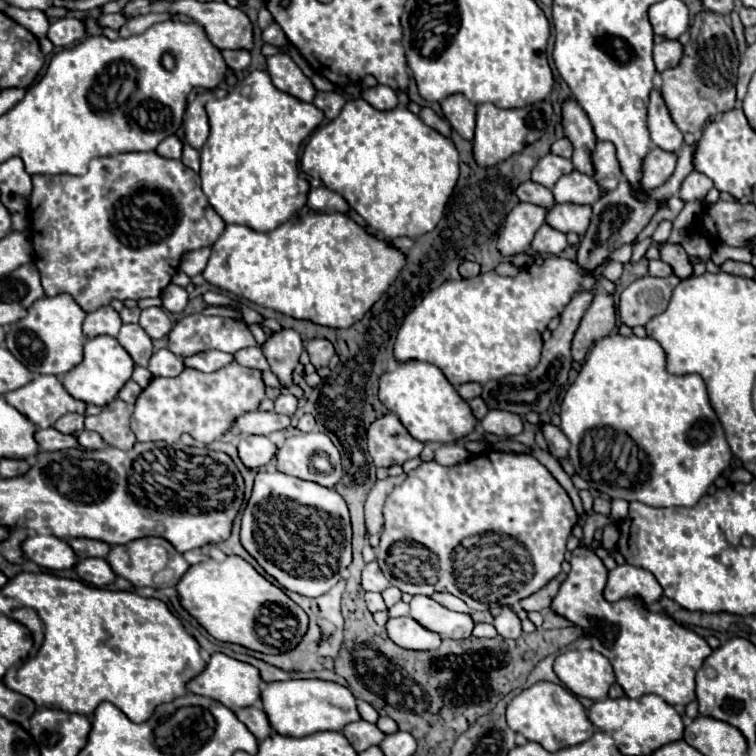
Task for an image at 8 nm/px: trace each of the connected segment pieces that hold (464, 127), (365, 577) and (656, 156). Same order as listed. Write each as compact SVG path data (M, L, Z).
M452 94L440 102L444 118L452 124L452 128L466 140L474 136L474 116L476 104L472 104L464 94Z
M368 562L362 570L362 588L364 590L372 590L372 592L382 592L384 588L388 588L388 580L384 578L384 574L380 572L376 562Z
M652 146L650 154L644 158L644 166L642 166L644 188L654 190L654 188L662 186L672 176L676 160L678 160L676 152L668 152L658 146Z

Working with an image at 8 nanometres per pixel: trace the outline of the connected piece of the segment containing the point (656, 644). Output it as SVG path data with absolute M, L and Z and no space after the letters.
M578 546L572 552L570 564L572 570L560 586L552 610L586 632L592 640L592 648L610 660L616 682L624 688L626 696L640 698L644 694L656 694L672 706L686 706L696 700L694 676L700 670L700 664L704 664L704 660L712 654L708 642L696 632L676 624L666 614L646 610L638 598L606 602L602 588L606 584L608 570L592 550Z

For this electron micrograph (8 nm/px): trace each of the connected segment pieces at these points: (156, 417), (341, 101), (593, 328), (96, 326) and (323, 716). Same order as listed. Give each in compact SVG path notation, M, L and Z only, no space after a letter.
M232 360L228 366L204 374L194 368L184 368L174 378L152 378L136 400L132 414L132 430L138 442L176 442L184 432L202 444L212 444L222 438L234 424L234 420L246 412L258 410L264 398L262 372L246 368Z
M318 92L314 98L314 106L320 108L328 120L334 120L340 114L344 104L346 104L346 98L336 92Z
M598 292L592 306L586 310L580 322L580 328L574 336L574 342L572 342L574 360L578 362L584 360L592 342L608 336L616 328L616 320L618 320L618 314L616 314L614 298L606 292Z
M104 306L98 308L94 312L90 312L84 320L84 334L88 338L100 336L100 334L108 334L108 336L118 336L122 326L120 314L112 308L112 306Z
M286 680L286 682L268 682L262 686L260 700L264 712L270 720L274 732L284 736L308 736L320 730L340 732L344 724L360 720L356 710L356 698L352 692L336 682L324 680Z

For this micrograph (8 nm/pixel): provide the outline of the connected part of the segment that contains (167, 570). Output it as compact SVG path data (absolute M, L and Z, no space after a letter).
M154 536L140 538L140 540L134 540L132 544L124 544L124 546L112 546L106 560L110 562L112 570L118 576L130 580L136 588L176 586L180 582L180 578L184 576L184 572L190 568L190 564L184 560L184 556L180 552L176 552L176 548L168 540L154 538Z

